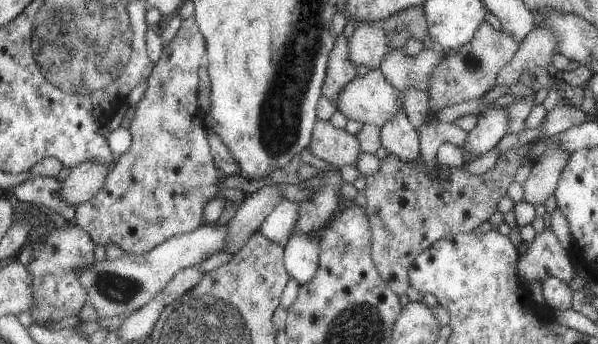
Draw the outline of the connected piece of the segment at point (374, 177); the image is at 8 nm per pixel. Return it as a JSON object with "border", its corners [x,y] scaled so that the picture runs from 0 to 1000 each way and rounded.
{"border":[[[878,427],[853,433],[836,448],[829,483],[808,509],[788,509],[774,488],[747,483],[726,483],[722,491],[712,491],[712,480],[706,480],[702,459],[679,474],[657,445],[651,445],[647,456],[635,465],[635,491],[617,515],[610,515],[612,549],[607,558],[614,576],[614,593],[609,602],[620,642],[622,741],[627,770],[654,843],[661,843],[669,858],[682,852],[687,834],[684,782],[696,747],[709,733],[709,724],[716,724],[729,701],[753,680],[793,674],[799,654],[806,654],[823,631],[823,619],[831,613],[829,596],[848,567],[848,547],[860,529],[863,497],[875,480],[891,480],[893,471],[883,468],[876,445]]]}

